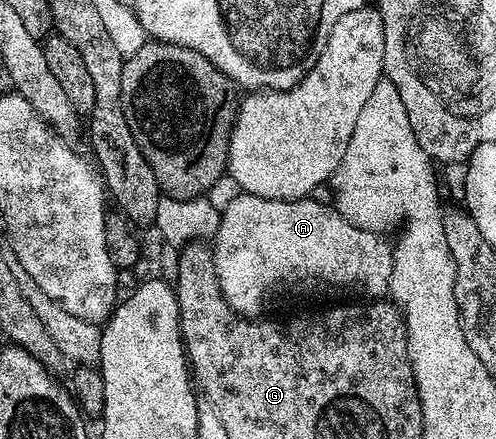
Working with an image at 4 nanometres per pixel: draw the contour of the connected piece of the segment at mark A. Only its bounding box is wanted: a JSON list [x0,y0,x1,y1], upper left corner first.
[213,193,395,317]

